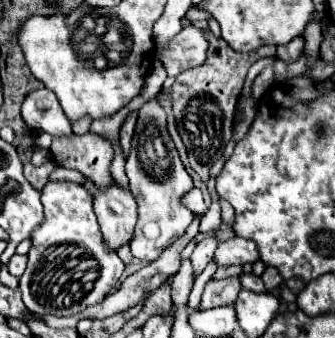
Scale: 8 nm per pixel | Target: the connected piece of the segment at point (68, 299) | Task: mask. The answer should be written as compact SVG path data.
M47 181L41 195L43 203L43 221L41 225L29 235L31 249L27 253L29 263L25 273L19 279L19 291L25 307L37 315L75 315L81 313L85 307L99 303L105 299L105 295L113 289L113 285L119 281L125 265L113 251L105 251L105 245L101 243L101 231L99 223L93 213L93 199L85 191L83 185L71 183L71 181Z

